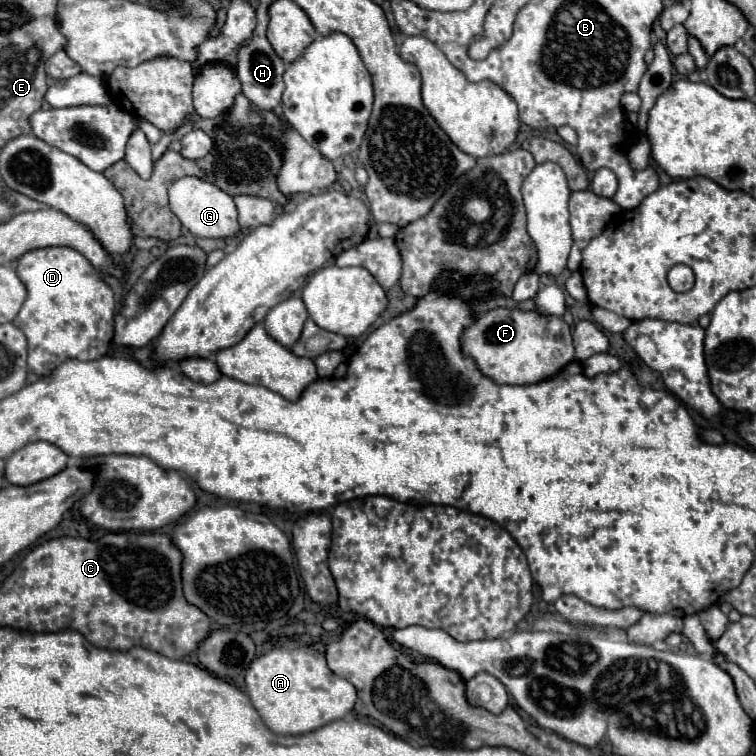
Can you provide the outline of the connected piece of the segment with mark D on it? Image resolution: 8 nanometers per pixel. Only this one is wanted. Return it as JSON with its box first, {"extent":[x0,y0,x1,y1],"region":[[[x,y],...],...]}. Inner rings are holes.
{"extent":[13,247,115,375],"region":[[[45,247],[45,249],[29,251],[19,259],[17,275],[27,287],[27,301],[23,303],[13,323],[27,337],[29,343],[27,363],[33,373],[49,375],[65,359],[89,361],[89,359],[99,359],[107,353],[113,339],[113,311],[115,311],[113,291],[79,251],[71,247]]]}

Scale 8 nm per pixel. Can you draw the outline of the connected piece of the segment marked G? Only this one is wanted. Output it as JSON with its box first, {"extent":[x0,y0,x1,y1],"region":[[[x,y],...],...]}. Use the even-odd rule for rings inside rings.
{"extent":[169,177,241,239],"region":[[[183,177],[177,179],[169,187],[169,207],[181,221],[185,229],[189,229],[195,237],[213,237],[213,239],[229,239],[235,237],[241,227],[237,221],[237,207],[233,203],[233,197],[223,193],[213,183],[201,181],[197,177]]]}

